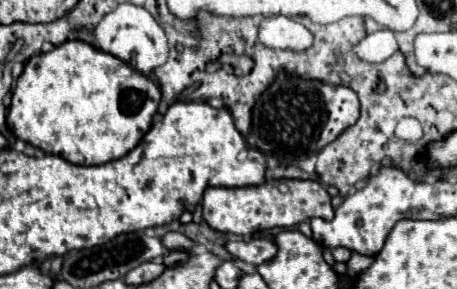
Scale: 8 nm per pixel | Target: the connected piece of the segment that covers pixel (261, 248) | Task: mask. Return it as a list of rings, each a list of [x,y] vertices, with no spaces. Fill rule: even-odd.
[[[256,237],[250,241],[228,241],[226,249],[232,257],[242,259],[242,261],[252,263],[252,265],[268,263],[278,253],[278,245],[266,237]]]

